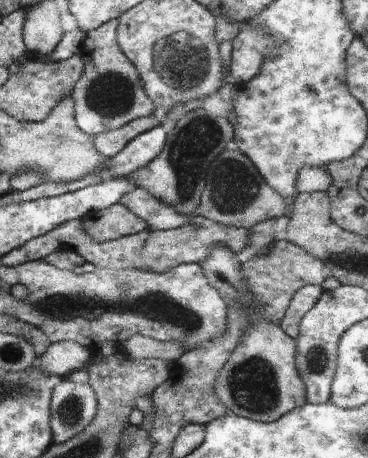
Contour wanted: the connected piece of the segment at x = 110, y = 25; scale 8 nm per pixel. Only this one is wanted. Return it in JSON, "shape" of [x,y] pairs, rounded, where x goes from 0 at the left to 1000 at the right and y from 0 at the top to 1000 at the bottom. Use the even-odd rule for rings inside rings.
{"shape":[[[307,41],[255,68],[234,70],[212,114],[234,138],[196,205],[204,262],[215,279],[250,299],[334,277],[359,262],[408,255],[424,245],[418,223],[391,201],[378,153],[323,105],[318,59],[321,41]]]}

